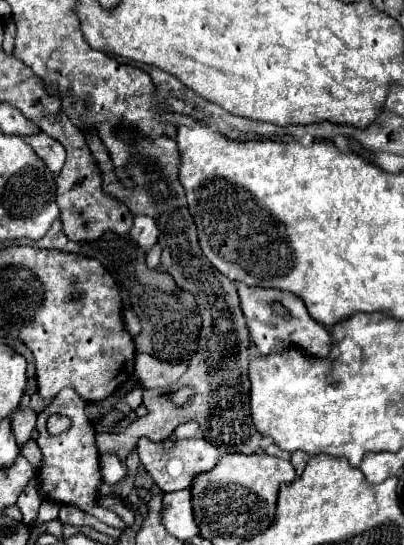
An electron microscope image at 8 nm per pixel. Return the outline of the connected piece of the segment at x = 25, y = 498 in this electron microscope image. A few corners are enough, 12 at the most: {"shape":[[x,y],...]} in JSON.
{"shape":[[37,478],[29,482],[17,500],[23,524],[37,522],[41,498],[37,496]]}

